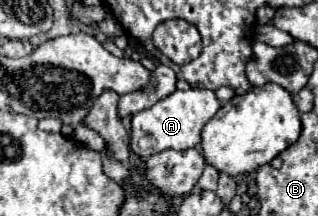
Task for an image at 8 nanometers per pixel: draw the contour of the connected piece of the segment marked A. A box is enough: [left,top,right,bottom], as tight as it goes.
[130,89,222,159]

